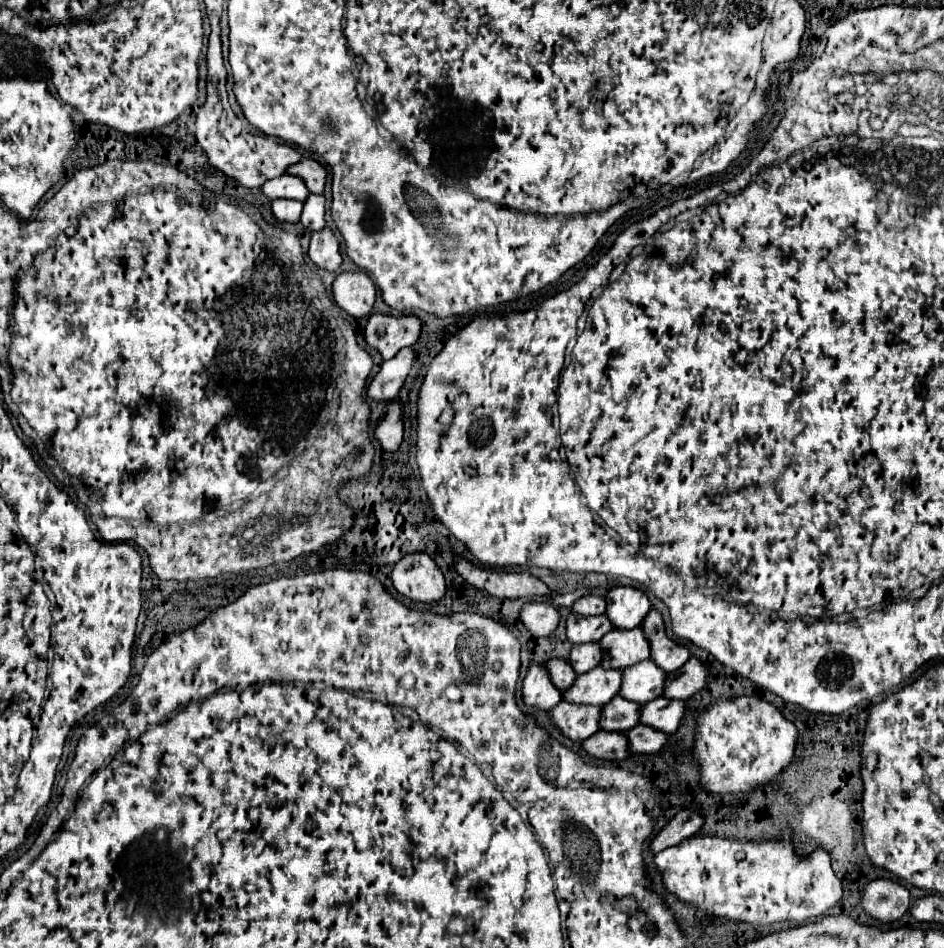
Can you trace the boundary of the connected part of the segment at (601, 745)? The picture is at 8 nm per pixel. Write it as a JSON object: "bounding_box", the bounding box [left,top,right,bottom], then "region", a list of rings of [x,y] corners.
{"bounding_box":[581,731,629,761],"region":[[[597,731],[597,735],[591,735],[589,739],[585,739],[581,747],[587,755],[601,761],[621,761],[629,755],[627,739],[623,733]]]}

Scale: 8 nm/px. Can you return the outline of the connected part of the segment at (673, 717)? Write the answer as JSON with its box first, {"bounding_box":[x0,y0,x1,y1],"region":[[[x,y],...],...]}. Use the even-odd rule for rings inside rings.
{"bounding_box":[639,697,685,733],"region":[[[659,697],[641,707],[639,721],[657,731],[675,733],[679,729],[683,713],[685,713],[685,701],[673,701],[673,699]]]}

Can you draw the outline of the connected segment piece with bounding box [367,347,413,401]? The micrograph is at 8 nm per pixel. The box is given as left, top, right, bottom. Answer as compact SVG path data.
M401 349L393 359L383 361L379 373L371 379L367 387L367 397L373 401L393 401L405 383L407 373L413 365L413 349Z

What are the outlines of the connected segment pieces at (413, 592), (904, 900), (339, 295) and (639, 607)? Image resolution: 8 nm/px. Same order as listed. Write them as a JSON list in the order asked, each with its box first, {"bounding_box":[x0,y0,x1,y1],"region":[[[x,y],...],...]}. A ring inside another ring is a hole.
[{"bounding_box":[391,553,447,603],"region":[[[411,553],[397,561],[391,571],[391,581],[401,595],[421,603],[439,601],[447,589],[443,573],[425,553]]]},{"bounding_box":[861,879,909,923],"region":[[[889,879],[871,881],[861,897],[863,913],[881,923],[893,923],[909,909],[909,891]]]},{"bounding_box":[333,273,375,319],"region":[[[339,273],[333,281],[333,297],[347,315],[359,319],[373,309],[375,285],[367,273]]]},{"bounding_box":[605,587,651,629],"region":[[[613,587],[605,595],[607,611],[605,615],[615,629],[635,629],[641,625],[641,619],[649,613],[651,603],[645,593],[633,587]]]}]

